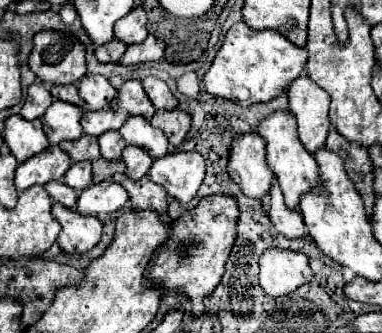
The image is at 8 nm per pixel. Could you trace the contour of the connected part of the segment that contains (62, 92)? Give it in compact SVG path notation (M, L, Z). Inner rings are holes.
M67 84L67 86L51 86L51 96L55 100L63 100L63 102L71 102L75 106L83 106L83 98L77 92L77 86Z

